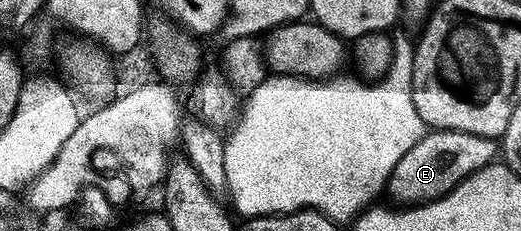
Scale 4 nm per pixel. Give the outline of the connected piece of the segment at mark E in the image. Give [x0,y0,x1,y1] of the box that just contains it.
[387,130,499,205]

